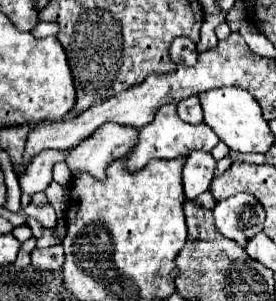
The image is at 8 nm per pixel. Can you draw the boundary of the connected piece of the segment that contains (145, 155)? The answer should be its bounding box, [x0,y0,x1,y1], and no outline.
[125,103,219,173]

